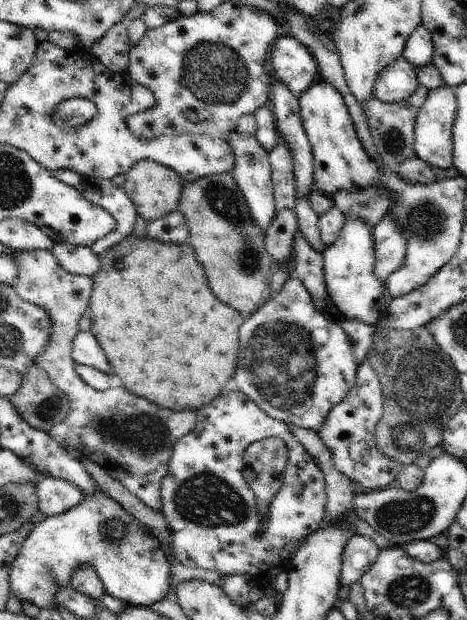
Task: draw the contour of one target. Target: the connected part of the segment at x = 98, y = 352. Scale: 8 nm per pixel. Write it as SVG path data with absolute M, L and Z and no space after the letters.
M89 331L77 333L72 343L72 357L77 364L89 365L115 379L116 372L109 364L96 336Z

